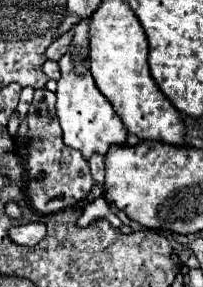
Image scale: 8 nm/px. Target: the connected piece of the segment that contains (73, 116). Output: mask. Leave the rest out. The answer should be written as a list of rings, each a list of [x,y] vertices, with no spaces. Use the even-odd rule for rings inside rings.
[[[88,19],[82,23],[74,25],[74,39],[68,47],[68,53],[58,61],[62,69],[62,77],[58,81],[58,91],[56,91],[56,115],[62,125],[62,141],[78,149],[84,159],[90,159],[94,153],[106,155],[112,145],[124,145],[128,139],[128,131],[122,125],[120,117],[114,113],[110,101],[98,91],[94,77],[90,75],[90,63],[88,63]],[[84,71],[84,73],[78,73]]]

